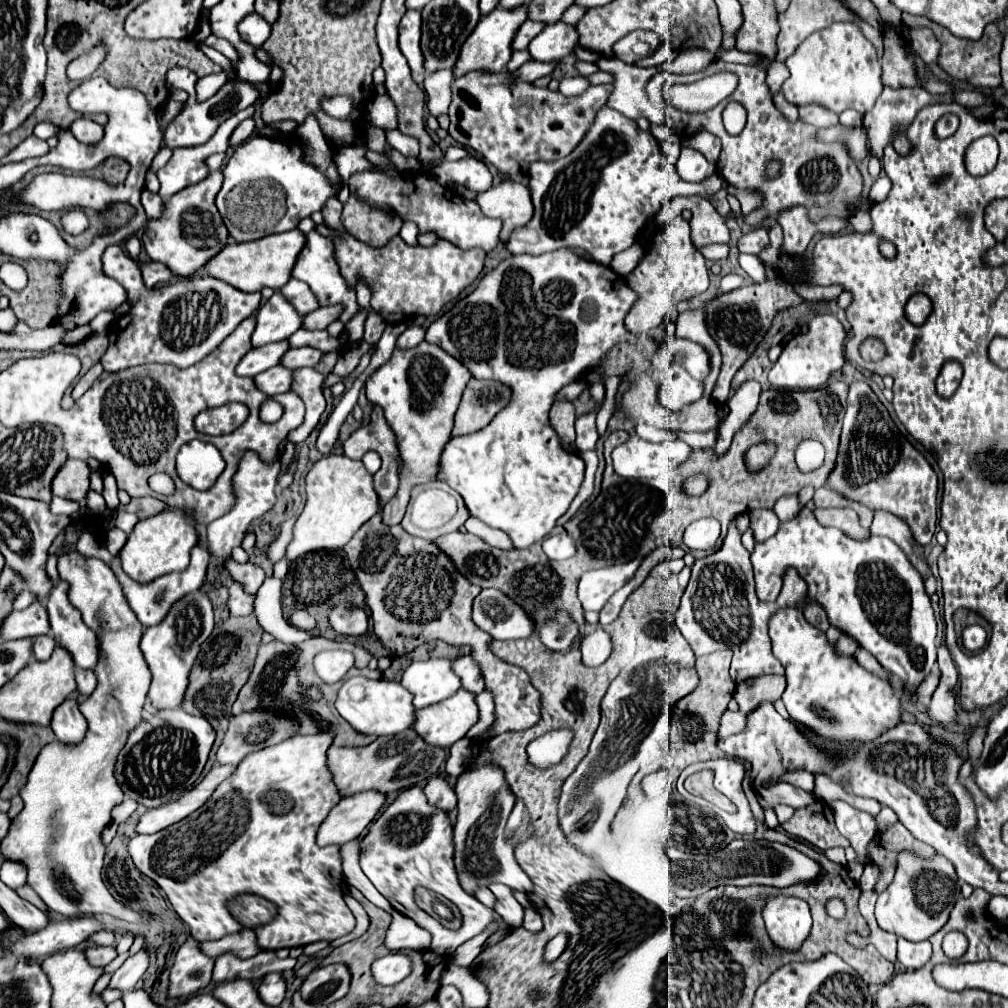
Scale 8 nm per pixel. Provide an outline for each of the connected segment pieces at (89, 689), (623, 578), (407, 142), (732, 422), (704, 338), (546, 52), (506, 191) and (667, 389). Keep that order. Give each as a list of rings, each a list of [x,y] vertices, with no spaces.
[[[78,670],[76,682],[78,682],[78,692],[82,696],[90,696],[96,688],[96,674],[92,670]]]
[[[634,558],[632,562],[620,566],[608,566],[600,570],[590,570],[582,576],[578,584],[578,598],[584,610],[602,610],[602,606],[610,600],[610,596],[620,590],[638,570],[642,558]]]
[[[386,130],[386,142],[388,142],[394,150],[398,150],[400,154],[418,158],[420,142],[416,142],[416,138],[412,138],[412,136],[408,136],[408,134],[402,134],[400,130]]]
[[[756,380],[744,382],[734,390],[734,396],[730,396],[730,400],[726,402],[730,412],[718,428],[718,442],[714,447],[718,456],[727,452],[734,432],[752,416],[752,412],[758,406],[758,398],[760,398],[760,384]]]
[[[686,310],[686,312],[678,314],[676,336],[704,346],[710,356],[720,356],[720,350],[718,350],[714,338],[708,334],[704,310]]]
[[[556,22],[552,26],[546,26],[530,44],[528,52],[532,58],[540,62],[550,62],[550,60],[560,60],[578,46],[578,34],[576,26],[570,26],[566,22]]]
[[[504,180],[502,184],[480,192],[476,202],[488,218],[500,218],[504,222],[500,232],[502,242],[508,242],[508,234],[520,226],[526,226],[534,214],[528,186],[512,180]]]
[[[676,358],[660,378],[660,404],[672,412],[680,412],[684,406],[702,398],[704,384],[696,382],[688,370]]]

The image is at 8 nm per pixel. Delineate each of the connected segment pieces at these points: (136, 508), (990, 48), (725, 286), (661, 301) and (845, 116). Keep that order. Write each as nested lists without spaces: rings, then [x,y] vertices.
[[[132,498],[130,504],[122,506],[120,510],[124,510],[124,512],[134,512],[134,514],[138,514],[138,518],[142,520],[142,518],[148,518],[148,516],[164,510],[164,508],[166,508],[166,504],[160,502],[160,500],[156,500],[156,498]]]
[[[904,12],[902,14],[902,22],[906,26],[910,26],[910,28],[914,28],[914,26],[926,26],[926,28],[930,28],[936,34],[936,38],[942,44],[938,66],[946,74],[950,74],[950,76],[954,76],[958,80],[964,80],[964,82],[968,82],[968,84],[972,84],[976,88],[996,88],[996,86],[1000,86],[1002,76],[1000,76],[998,56],[1000,56],[1000,50],[1002,50],[1002,46],[1000,46],[1002,44],[1002,34],[1000,34],[1000,30],[994,24],[990,24],[984,30],[984,36],[980,40],[964,40],[964,38],[956,38],[944,26],[940,26],[940,24],[928,20],[924,16],[912,16],[912,14],[906,14]]]
[[[728,274],[728,276],[722,278],[722,284],[720,284],[720,288],[718,288],[718,294],[726,294],[728,290],[740,288],[740,286],[744,286],[744,284],[746,284],[744,278],[740,278],[740,276],[736,276],[736,274]]]
[[[682,216],[666,224],[664,230],[658,230],[658,234],[654,236],[654,246],[646,250],[640,266],[628,276],[628,280],[630,288],[640,296],[624,318],[624,324],[630,332],[650,332],[658,328],[678,302],[698,296],[708,288],[706,260],[700,252],[694,250],[694,244],[690,240],[690,224]]]
[[[846,110],[840,114],[840,124],[842,126],[862,126],[862,114],[854,110]]]

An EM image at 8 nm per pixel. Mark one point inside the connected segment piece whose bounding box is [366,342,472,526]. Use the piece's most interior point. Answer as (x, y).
(419, 389)

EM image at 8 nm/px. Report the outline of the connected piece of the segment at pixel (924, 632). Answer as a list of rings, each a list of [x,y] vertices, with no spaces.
[[[804,508],[794,520],[784,522],[776,536],[768,538],[762,544],[756,544],[752,552],[752,566],[754,566],[754,578],[756,578],[756,594],[760,600],[766,600],[766,602],[770,602],[770,598],[778,598],[784,570],[788,566],[796,568],[798,574],[808,584],[806,602],[812,602],[812,600],[820,602],[828,614],[830,624],[838,626],[846,634],[852,634],[862,648],[874,654],[884,668],[888,668],[906,684],[908,692],[912,692],[922,682],[922,678],[930,674],[930,670],[934,668],[936,618],[934,618],[932,602],[924,590],[924,580],[920,578],[920,572],[908,562],[906,554],[890,538],[871,535],[868,542],[856,542],[836,528],[820,526],[814,514],[808,508]]]

